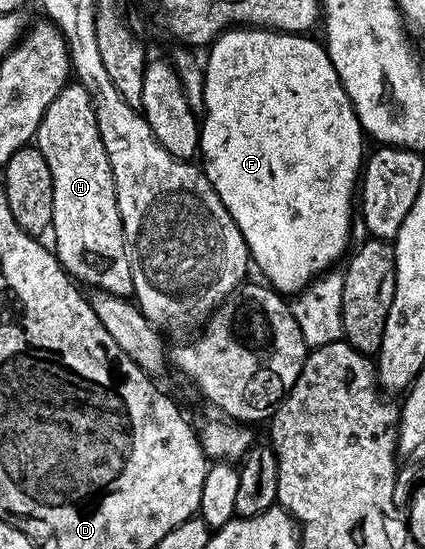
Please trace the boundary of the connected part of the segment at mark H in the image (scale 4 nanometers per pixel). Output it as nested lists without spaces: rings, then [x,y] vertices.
[[[69,82],[50,102],[46,114],[36,131],[35,148],[46,158],[53,178],[54,206],[50,236],[56,239],[54,251],[65,272],[77,282],[89,284],[89,289],[102,292],[113,292],[115,296],[131,297],[134,292],[134,281],[130,262],[126,258],[124,245],[124,219],[118,210],[116,183],[110,170],[102,138],[98,134],[98,122],[94,114],[92,99],[86,89],[78,82]]]

